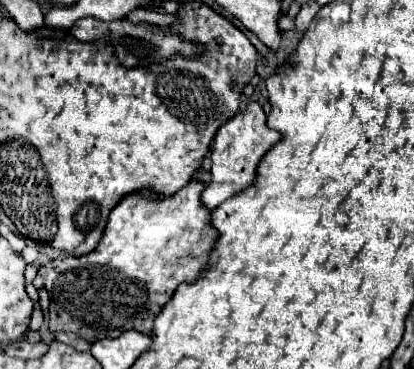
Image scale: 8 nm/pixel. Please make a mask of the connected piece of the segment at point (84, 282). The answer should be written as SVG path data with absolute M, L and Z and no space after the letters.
M189 182L173 196L157 198L149 192L129 194L123 198L109 214L109 222L99 246L87 256L67 256L61 254L55 260L39 266L39 274L45 280L45 288L49 292L49 330L57 332L73 332L87 342L115 338L125 330L137 330L149 334L153 328L155 316L163 310L163 306L171 300L177 286L187 282L195 282L207 264L209 250L217 240L215 228L209 224L209 210L201 206L201 182Z

